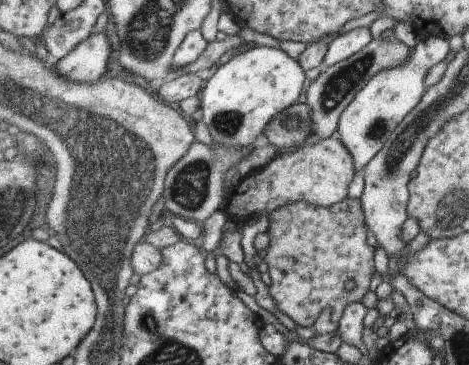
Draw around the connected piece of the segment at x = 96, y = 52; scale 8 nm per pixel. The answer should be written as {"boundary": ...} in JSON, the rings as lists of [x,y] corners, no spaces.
{"boundary":[[[103,32],[91,36],[90,39],[79,44],[68,56],[55,62],[55,71],[61,77],[75,83],[97,83],[102,78],[102,74],[108,70],[106,64],[110,62],[110,56],[112,56],[112,48]]]}

